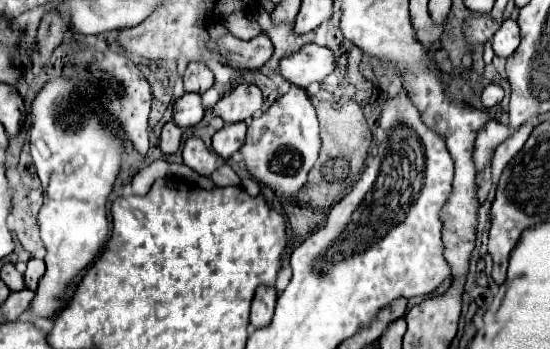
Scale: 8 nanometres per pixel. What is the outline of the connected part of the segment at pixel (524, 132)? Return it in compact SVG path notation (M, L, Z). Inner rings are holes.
M531 119L527 121L527 123L523 123L521 127L519 127L519 131L515 129L497 149L495 149L495 155L493 155L493 163L491 163L491 171L493 171L493 183L497 183L499 181L499 175L501 175L501 171L503 171L503 167L507 165L507 161L511 161L519 151L521 151L521 147L523 147L523 143L527 141L527 137L531 135L531 131L533 131L533 123L531 123Z

